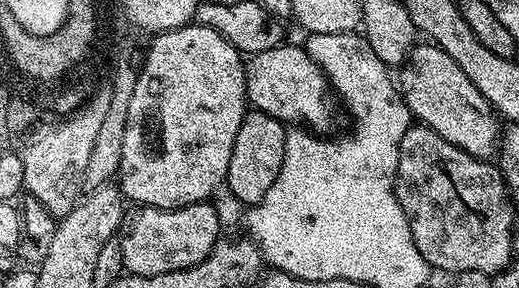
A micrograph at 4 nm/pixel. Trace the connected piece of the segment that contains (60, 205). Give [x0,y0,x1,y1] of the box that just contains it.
[23,95,111,218]

